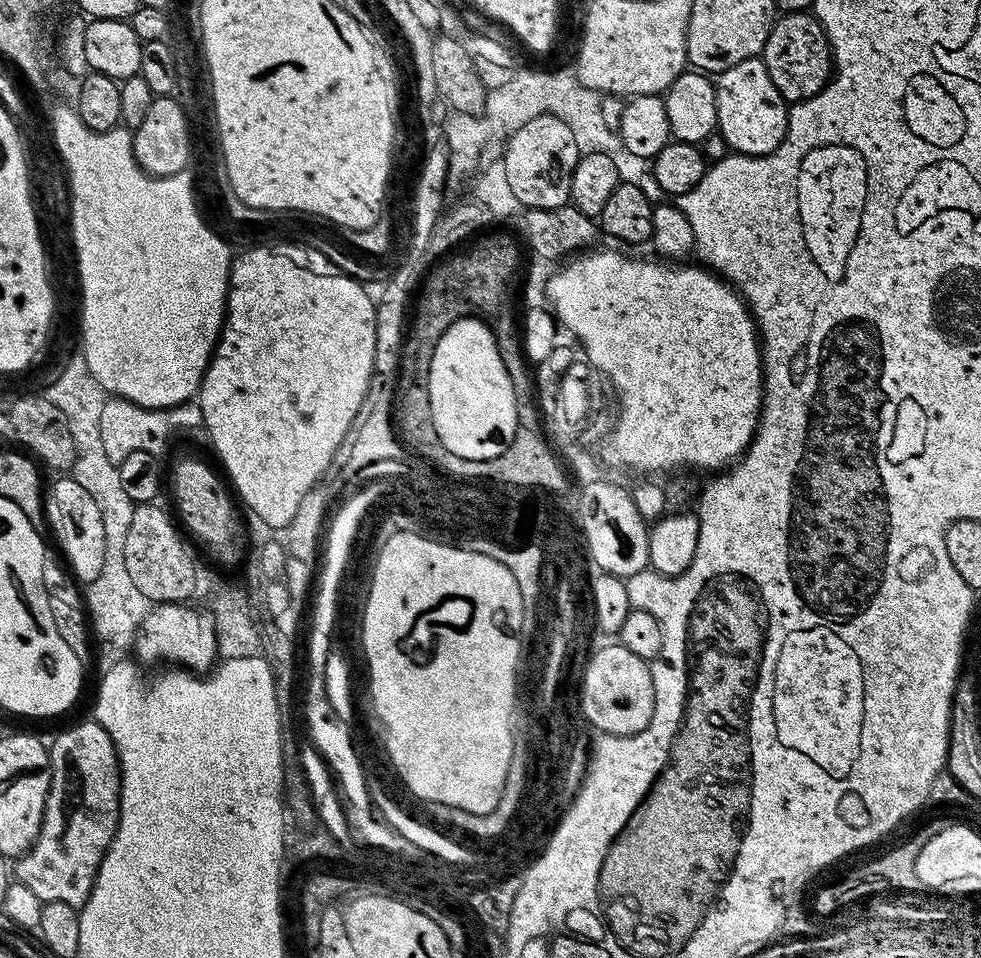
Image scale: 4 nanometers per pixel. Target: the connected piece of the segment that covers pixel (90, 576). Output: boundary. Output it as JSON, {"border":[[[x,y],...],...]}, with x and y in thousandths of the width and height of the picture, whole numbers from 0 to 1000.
{"border":[[[72,499],[57,501],[47,509],[47,538],[52,558],[57,558],[73,597],[83,605],[83,611],[89,612],[100,603],[104,596],[104,582],[107,581],[107,559],[104,554],[103,534],[99,526]]]}

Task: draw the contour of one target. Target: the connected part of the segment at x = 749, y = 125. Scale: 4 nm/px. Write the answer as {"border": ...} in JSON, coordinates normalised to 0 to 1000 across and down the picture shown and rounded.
{"border":[[[778,62],[752,65],[752,69],[744,69],[744,73],[733,76],[730,89],[730,133],[738,143],[741,153],[747,160],[756,163],[780,163],[795,151],[801,140],[804,110],[797,102],[793,90],[785,81]]]}

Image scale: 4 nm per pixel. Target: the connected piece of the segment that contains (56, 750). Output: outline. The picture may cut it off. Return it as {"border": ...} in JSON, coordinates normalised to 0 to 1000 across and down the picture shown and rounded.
{"border":[[[90,749],[59,765],[57,773],[52,773],[51,801],[53,811],[45,842],[45,857],[32,885],[15,899],[14,914],[18,922],[39,933],[44,943],[67,942],[67,946],[75,946],[81,950],[94,932],[102,902],[118,873],[118,863],[122,857],[122,792],[118,789],[118,780],[112,766],[108,766],[106,759],[99,756],[97,751]]]}

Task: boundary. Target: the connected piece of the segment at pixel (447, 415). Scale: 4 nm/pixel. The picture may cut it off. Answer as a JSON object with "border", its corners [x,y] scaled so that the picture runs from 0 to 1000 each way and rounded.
{"border":[[[462,333],[455,349],[446,353],[446,361],[436,383],[436,414],[442,449],[446,449],[451,466],[457,463],[455,470],[472,480],[477,476],[504,476],[514,468],[519,455],[522,455],[523,446],[522,407],[519,404],[521,392],[509,372],[501,341],[492,333],[484,333]]]}

